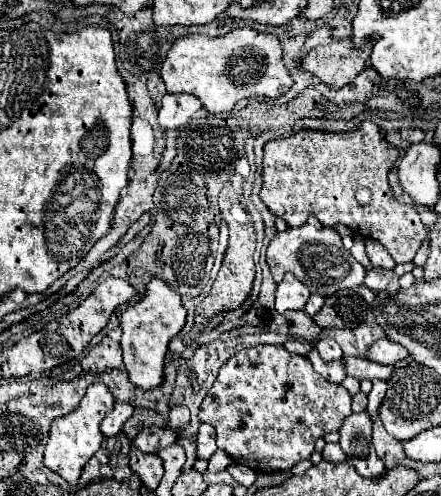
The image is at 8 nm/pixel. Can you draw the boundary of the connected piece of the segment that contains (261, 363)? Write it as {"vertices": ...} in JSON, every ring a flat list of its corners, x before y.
{"vertices":[[252,346,234,354,222,368,220,374,206,394,200,406,200,422,214,426,218,434,218,448,228,452,240,464,256,472,290,470,294,464,308,460,314,452,314,442,326,432,336,432,350,410,352,396,344,386,334,384,314,372,312,362,306,356,288,354,282,346]]}

